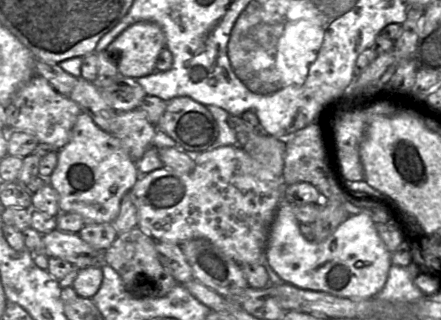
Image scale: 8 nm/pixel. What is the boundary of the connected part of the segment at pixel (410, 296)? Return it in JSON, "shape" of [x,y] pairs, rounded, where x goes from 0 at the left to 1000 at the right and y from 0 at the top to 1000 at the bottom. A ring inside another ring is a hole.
{"shape":[[[889,828],[878,878],[853,925],[875,944],[939,944],[961,919],[937,881],[923,834]]]}

